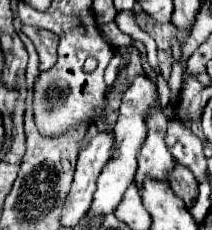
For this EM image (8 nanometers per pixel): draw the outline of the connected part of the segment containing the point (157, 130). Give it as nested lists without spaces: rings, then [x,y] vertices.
[[[153,110],[153,114],[149,114],[149,134],[145,138],[145,146],[141,148],[139,168],[135,174],[135,186],[139,188],[147,176],[155,180],[167,180],[175,168],[175,160],[165,146],[165,130],[167,118],[161,110]]]

